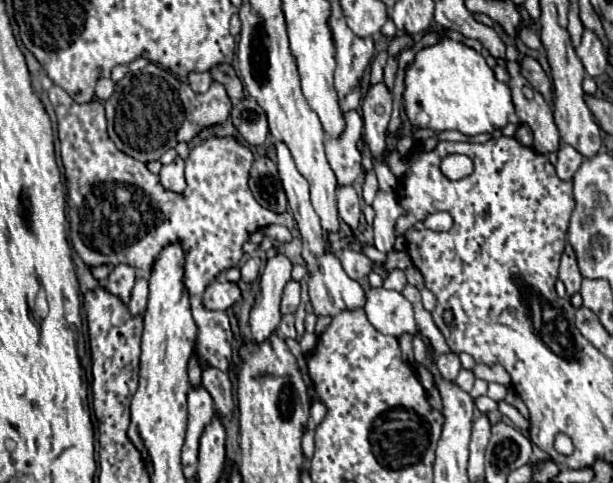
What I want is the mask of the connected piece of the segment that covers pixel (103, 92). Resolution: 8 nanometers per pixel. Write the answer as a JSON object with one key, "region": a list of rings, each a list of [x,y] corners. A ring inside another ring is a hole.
{"region":[[[101,78],[99,82],[97,82],[97,88],[95,88],[95,96],[99,98],[99,100],[107,100],[107,98],[111,98],[111,94],[114,93],[115,83],[111,82],[109,78]]]}

